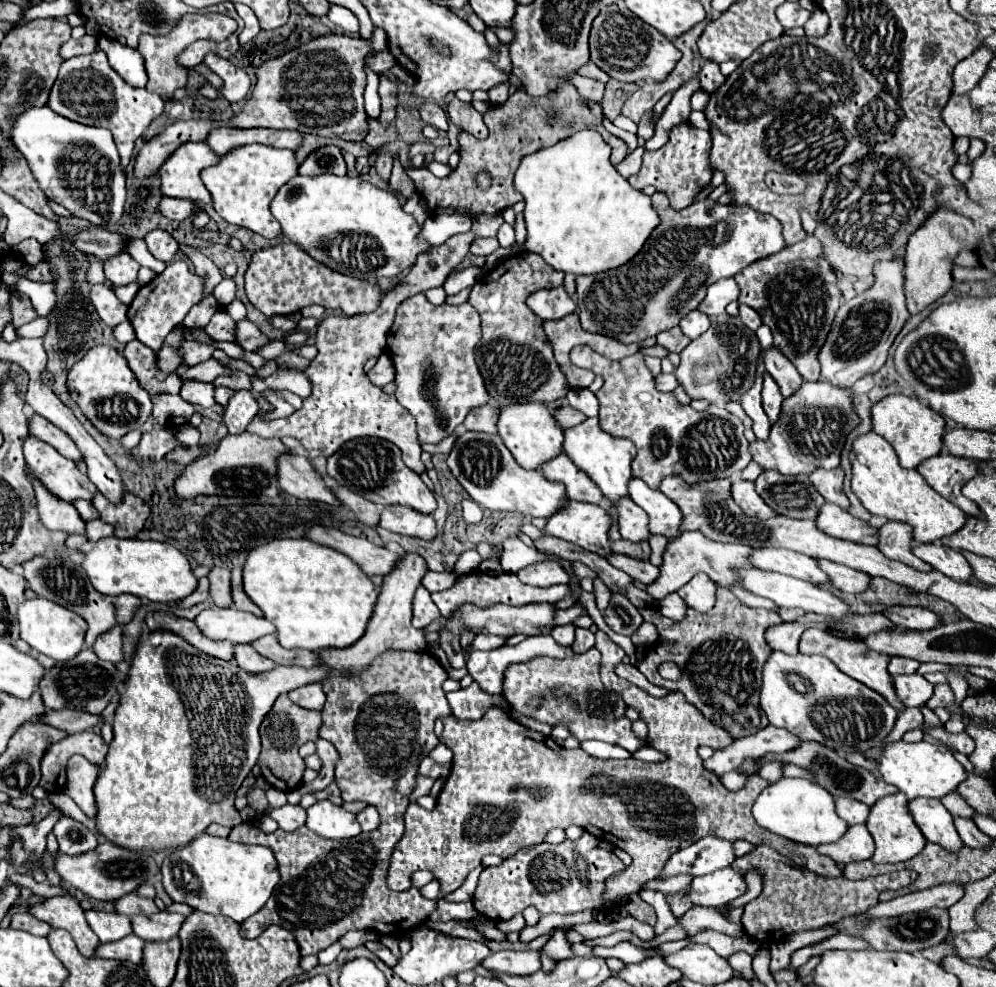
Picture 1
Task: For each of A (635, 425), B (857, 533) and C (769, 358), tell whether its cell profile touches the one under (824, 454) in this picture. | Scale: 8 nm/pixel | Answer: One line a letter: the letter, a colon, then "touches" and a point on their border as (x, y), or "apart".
A: touches (750, 453)
B: apart
C: touches (795, 391)

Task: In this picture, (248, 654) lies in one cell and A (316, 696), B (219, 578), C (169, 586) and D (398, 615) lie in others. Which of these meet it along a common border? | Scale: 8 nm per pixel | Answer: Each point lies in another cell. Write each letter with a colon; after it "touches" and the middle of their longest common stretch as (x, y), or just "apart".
A: apart
B: apart
C: apart
D: touches (251, 671)

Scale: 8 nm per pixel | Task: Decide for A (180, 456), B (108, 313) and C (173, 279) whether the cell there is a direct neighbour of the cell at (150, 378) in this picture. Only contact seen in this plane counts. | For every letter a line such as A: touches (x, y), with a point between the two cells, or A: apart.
A: apart
B: apart
C: touches (146, 345)

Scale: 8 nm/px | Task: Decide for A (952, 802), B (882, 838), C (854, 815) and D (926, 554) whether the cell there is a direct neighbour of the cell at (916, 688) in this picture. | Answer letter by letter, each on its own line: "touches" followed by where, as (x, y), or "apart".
A: apart
B: apart
C: apart
D: apart

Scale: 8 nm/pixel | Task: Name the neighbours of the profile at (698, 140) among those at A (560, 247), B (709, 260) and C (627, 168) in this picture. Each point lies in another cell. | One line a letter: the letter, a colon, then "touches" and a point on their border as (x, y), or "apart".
A: touches (632, 186)
B: touches (670, 204)
C: touches (639, 167)

